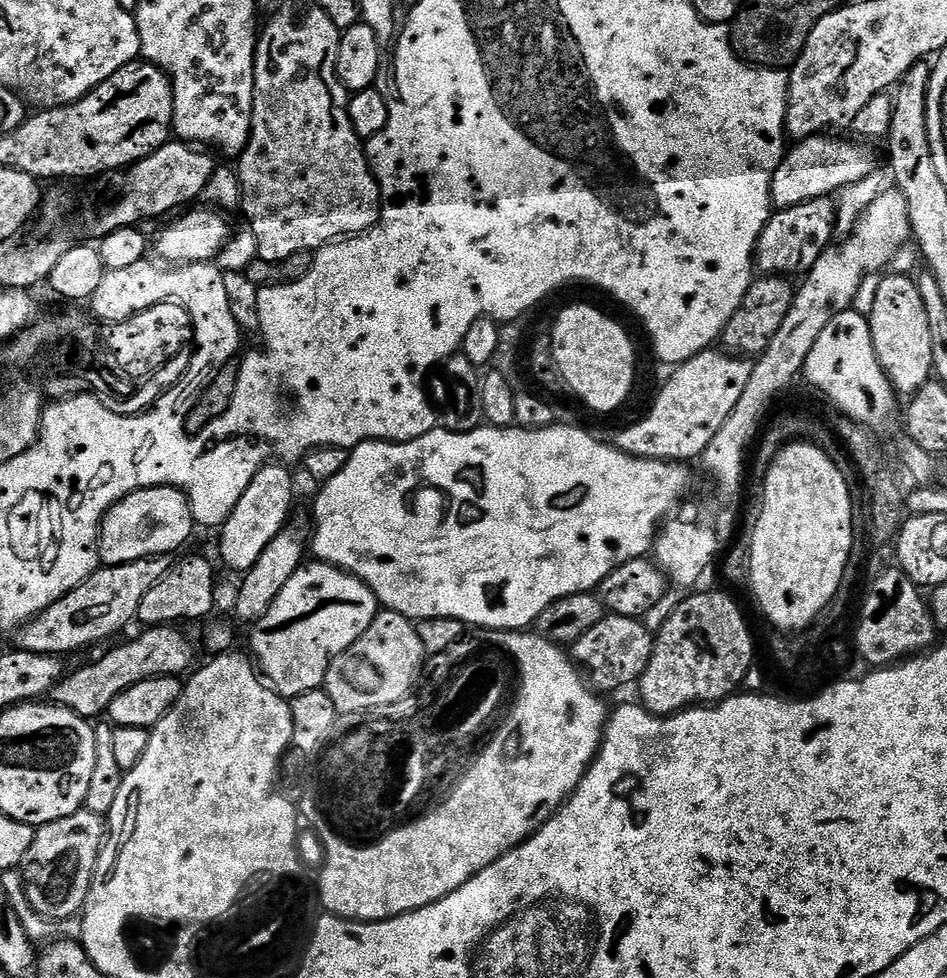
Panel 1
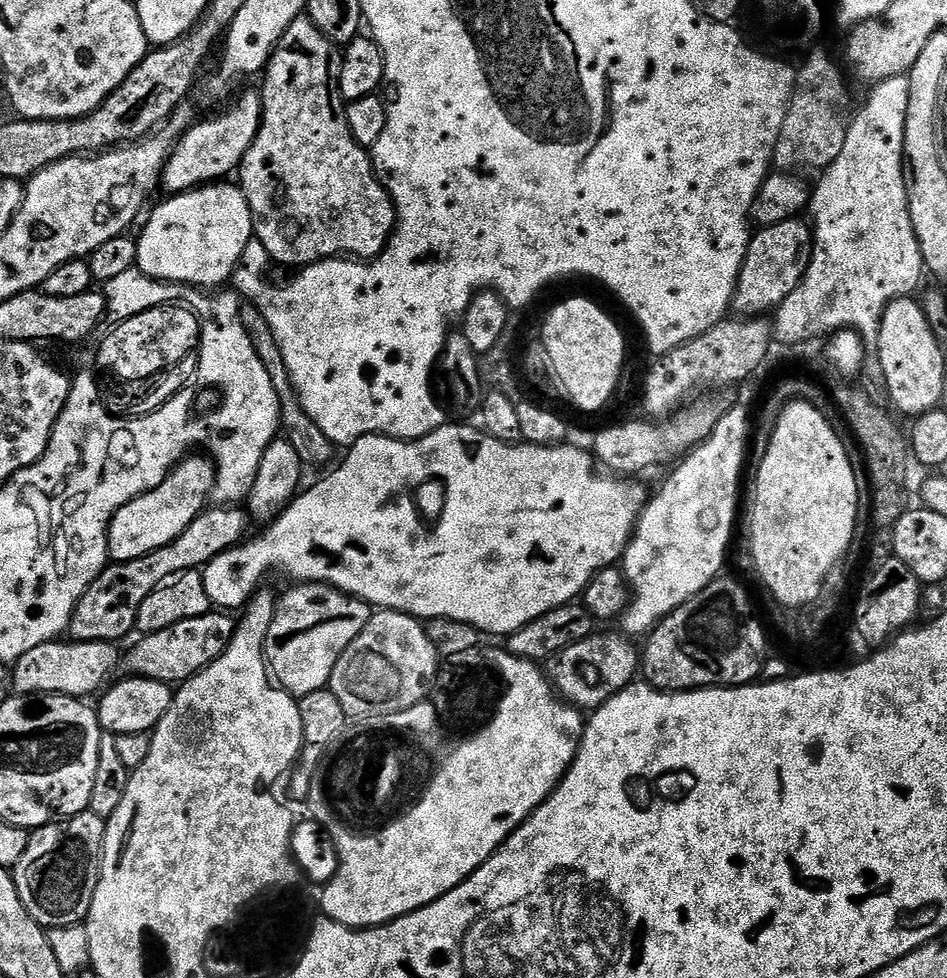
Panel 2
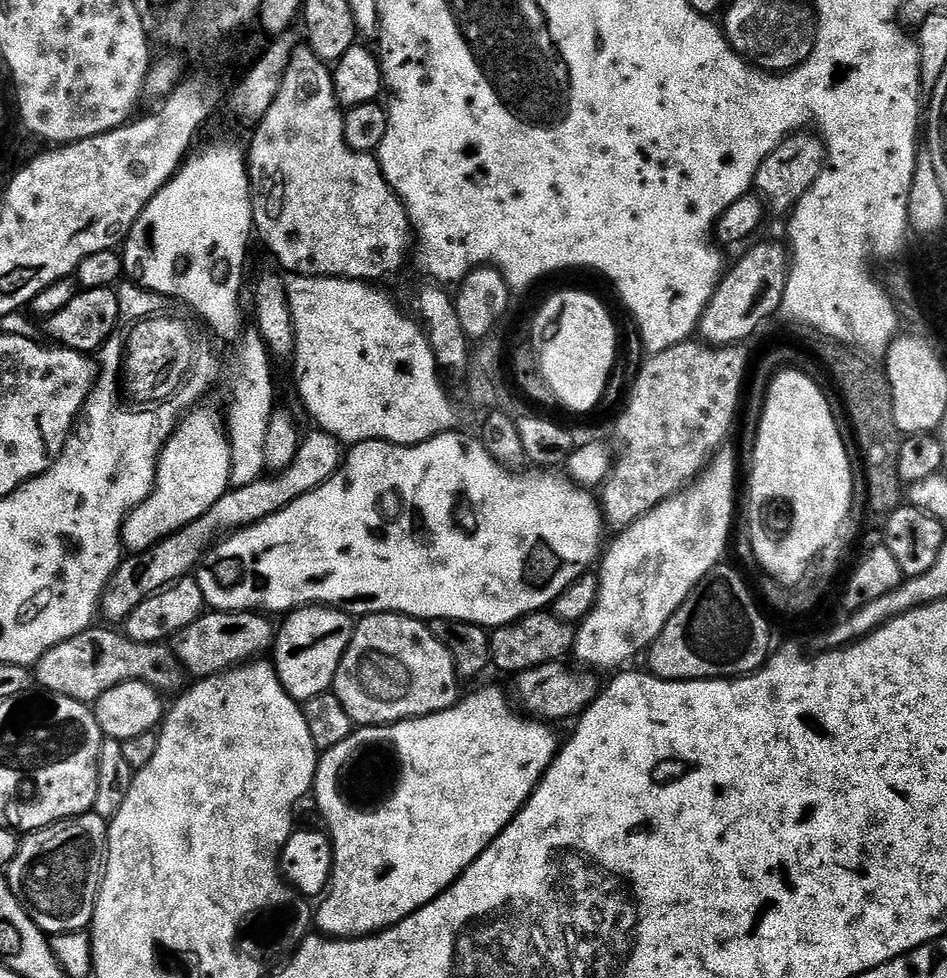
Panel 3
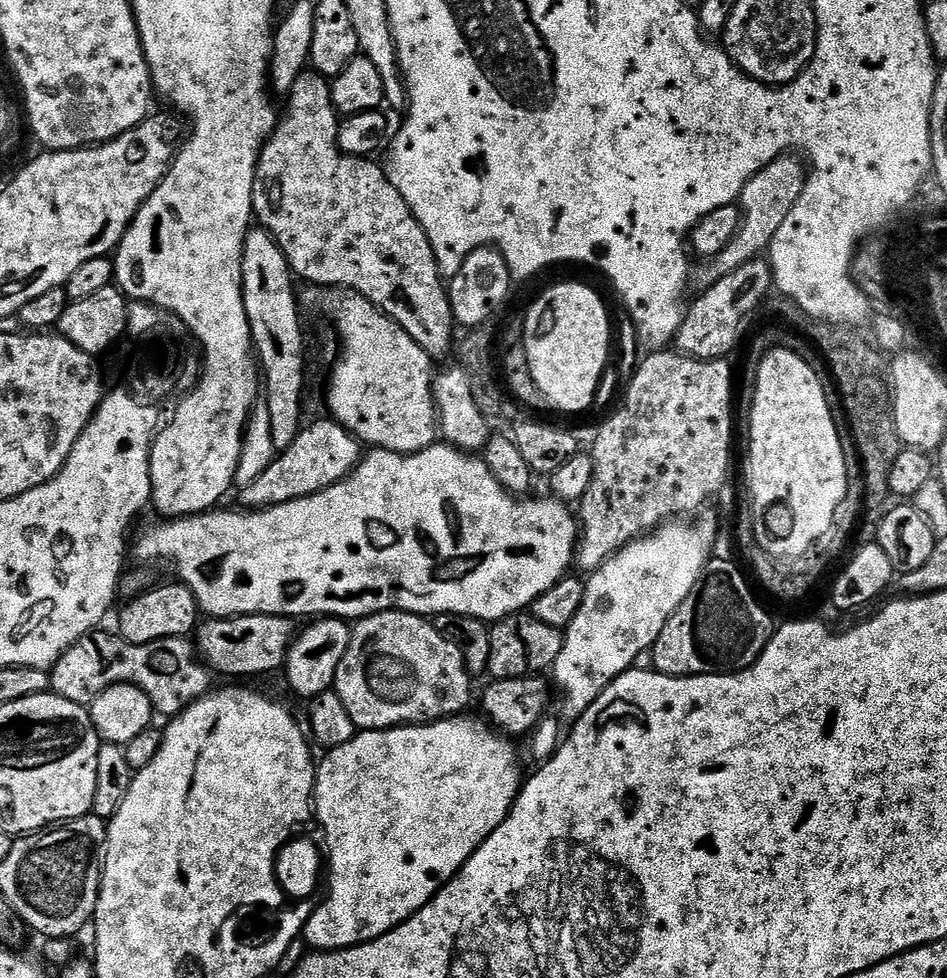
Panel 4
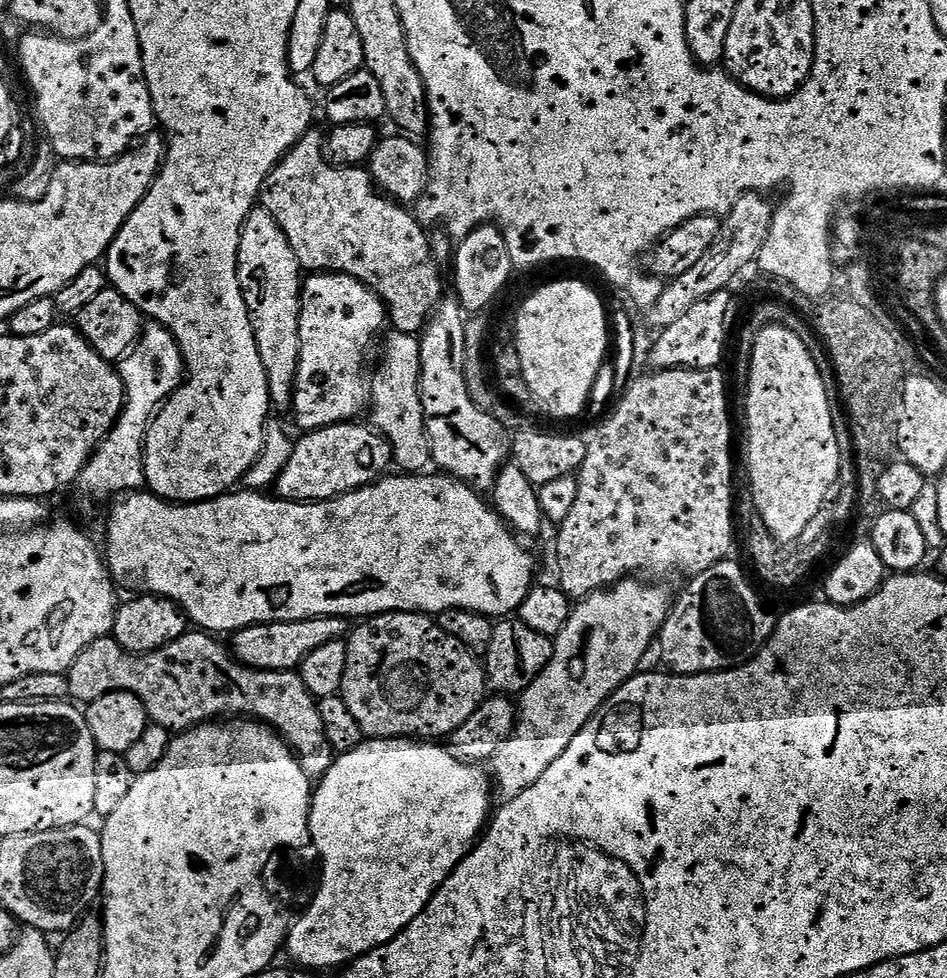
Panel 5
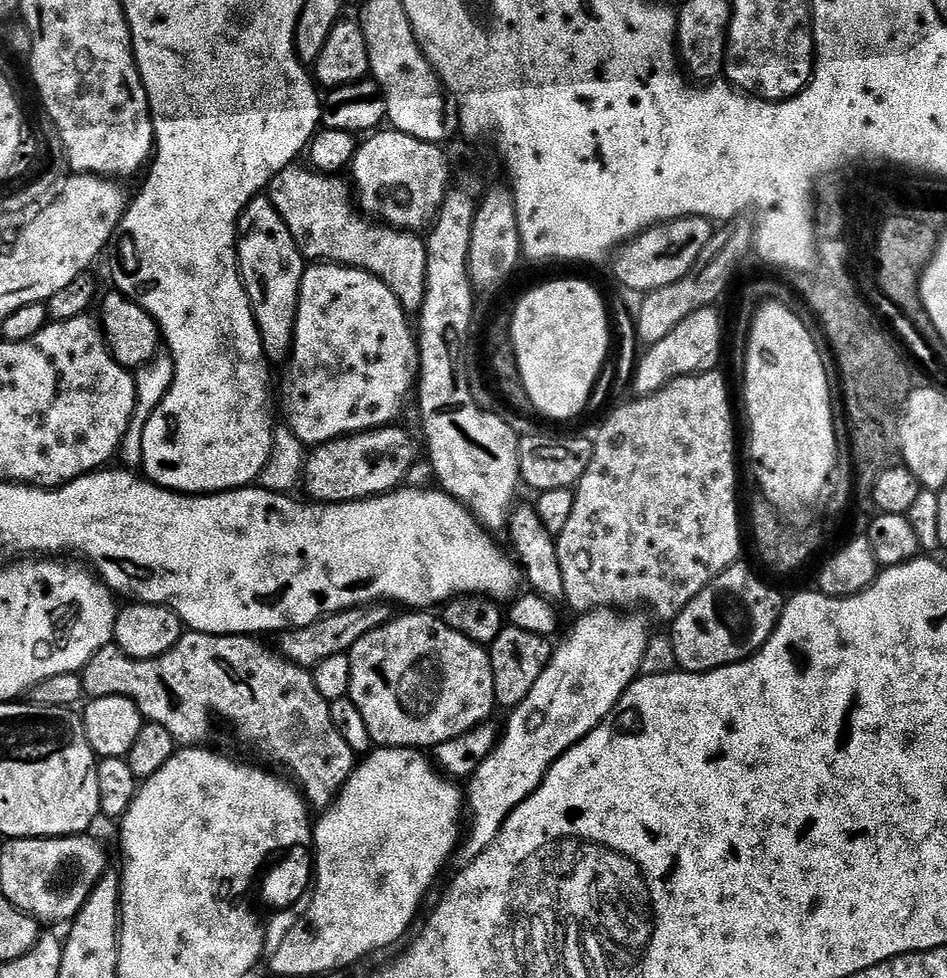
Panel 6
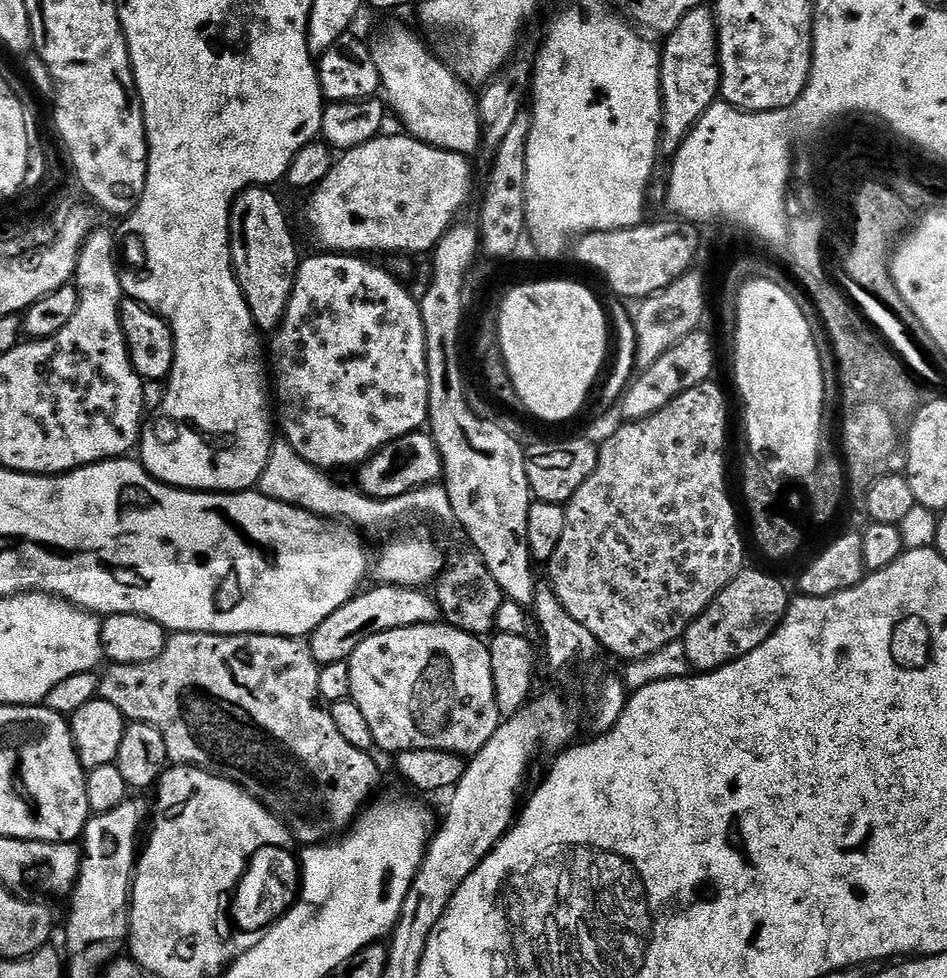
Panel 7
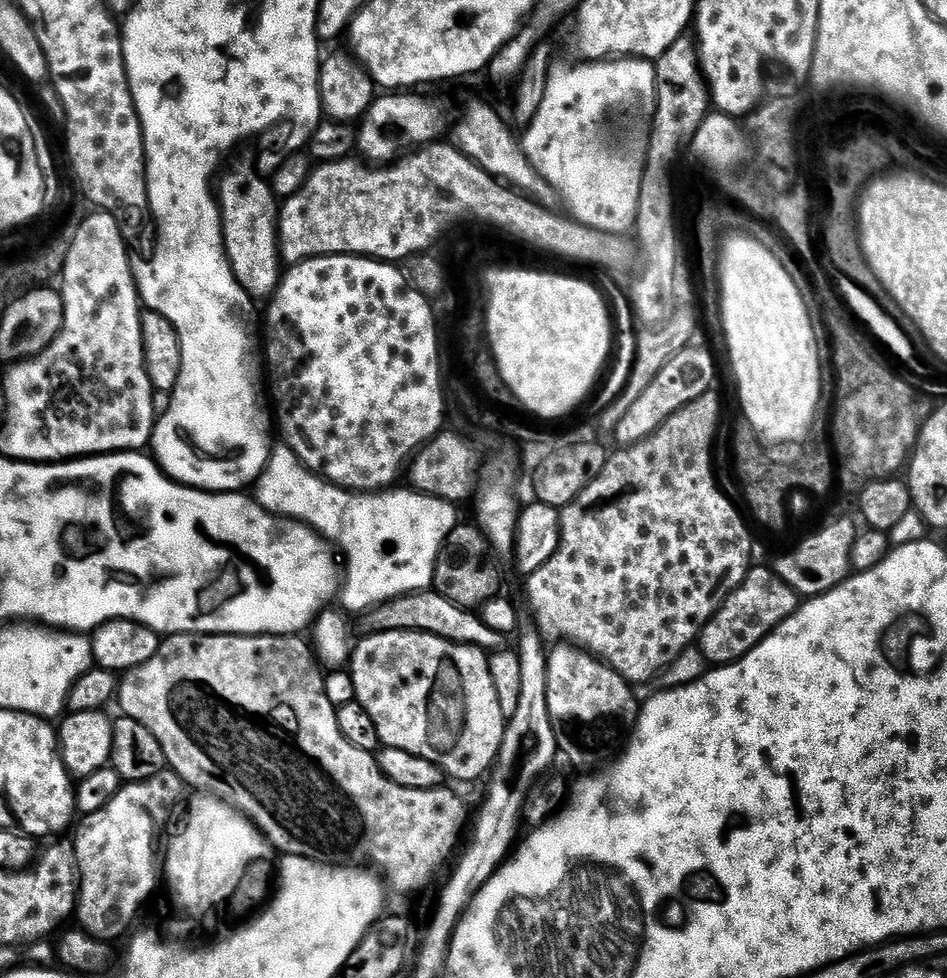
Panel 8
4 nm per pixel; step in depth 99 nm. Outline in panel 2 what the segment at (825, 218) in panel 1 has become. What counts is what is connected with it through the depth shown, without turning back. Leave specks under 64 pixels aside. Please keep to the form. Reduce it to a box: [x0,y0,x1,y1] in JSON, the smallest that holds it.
[731,218,812,318]

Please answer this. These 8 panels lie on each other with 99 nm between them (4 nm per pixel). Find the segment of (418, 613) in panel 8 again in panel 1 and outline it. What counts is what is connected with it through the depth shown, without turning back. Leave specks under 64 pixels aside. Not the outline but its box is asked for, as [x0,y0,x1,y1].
[51,626,193,718]

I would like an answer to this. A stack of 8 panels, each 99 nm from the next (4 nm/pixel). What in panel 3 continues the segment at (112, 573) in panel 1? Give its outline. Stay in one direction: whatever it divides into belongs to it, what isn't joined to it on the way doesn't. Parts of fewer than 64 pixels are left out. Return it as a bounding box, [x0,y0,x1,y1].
[99,430,341,625]

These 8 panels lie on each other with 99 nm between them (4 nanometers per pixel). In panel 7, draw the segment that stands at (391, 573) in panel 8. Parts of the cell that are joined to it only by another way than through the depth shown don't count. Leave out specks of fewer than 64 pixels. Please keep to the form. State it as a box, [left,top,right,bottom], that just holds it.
[258,438,453,533]

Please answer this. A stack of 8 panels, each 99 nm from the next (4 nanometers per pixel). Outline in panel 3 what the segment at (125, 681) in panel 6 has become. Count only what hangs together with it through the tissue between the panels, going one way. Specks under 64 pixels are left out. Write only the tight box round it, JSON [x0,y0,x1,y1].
[34,627,182,705]

